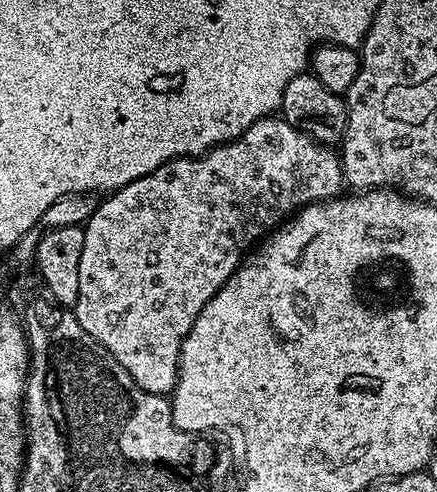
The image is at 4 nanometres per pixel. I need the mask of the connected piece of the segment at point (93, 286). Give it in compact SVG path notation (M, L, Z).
M280 115L258 119L258 123L250 126L243 135L225 145L215 145L201 157L176 157L173 161L166 162L162 167L150 171L150 175L142 175L142 179L134 179L134 183L109 192L97 204L92 218L83 226L82 260L78 262L78 299L74 306L78 323L82 323L82 327L86 327L86 331L90 331L90 335L94 335L94 339L98 339L98 343L102 343L102 347L106 347L106 351L110 351L110 355L114 355L114 359L118 359L118 363L126 367L126 371L130 371L138 387L151 393L171 394L176 386L176 373L180 369L180 348L202 307L206 307L212 296L228 282L230 275L234 275L249 250L277 228L286 215L295 214L306 205L314 205L317 201L327 201L337 196L341 192L340 185L344 184L342 161L337 150L319 145L313 137L295 129Z

